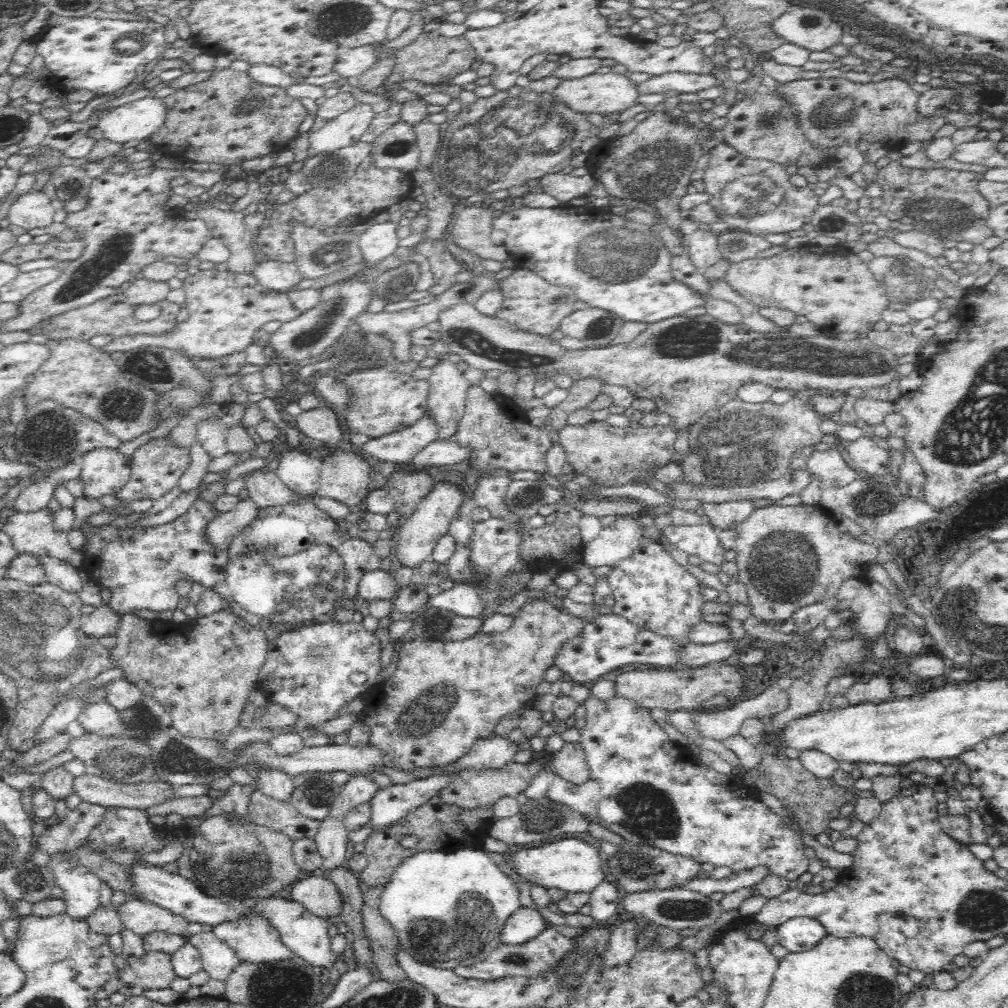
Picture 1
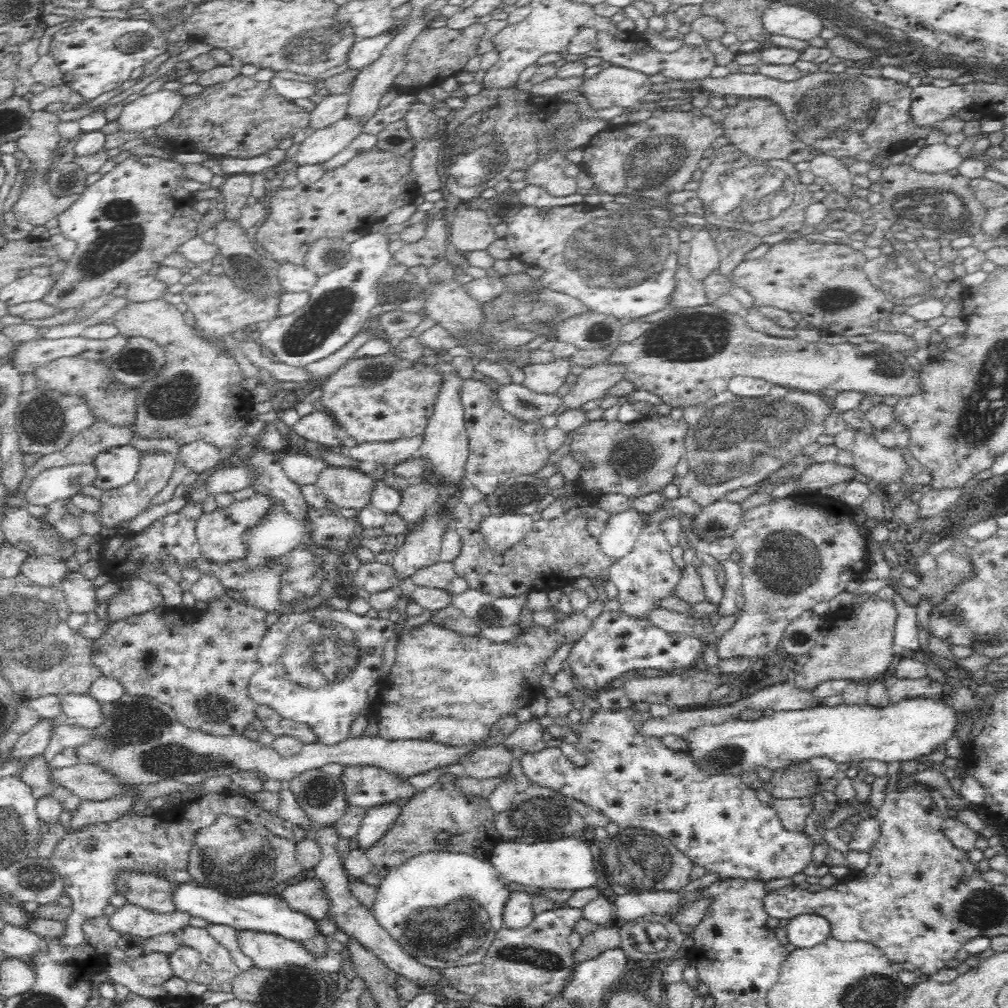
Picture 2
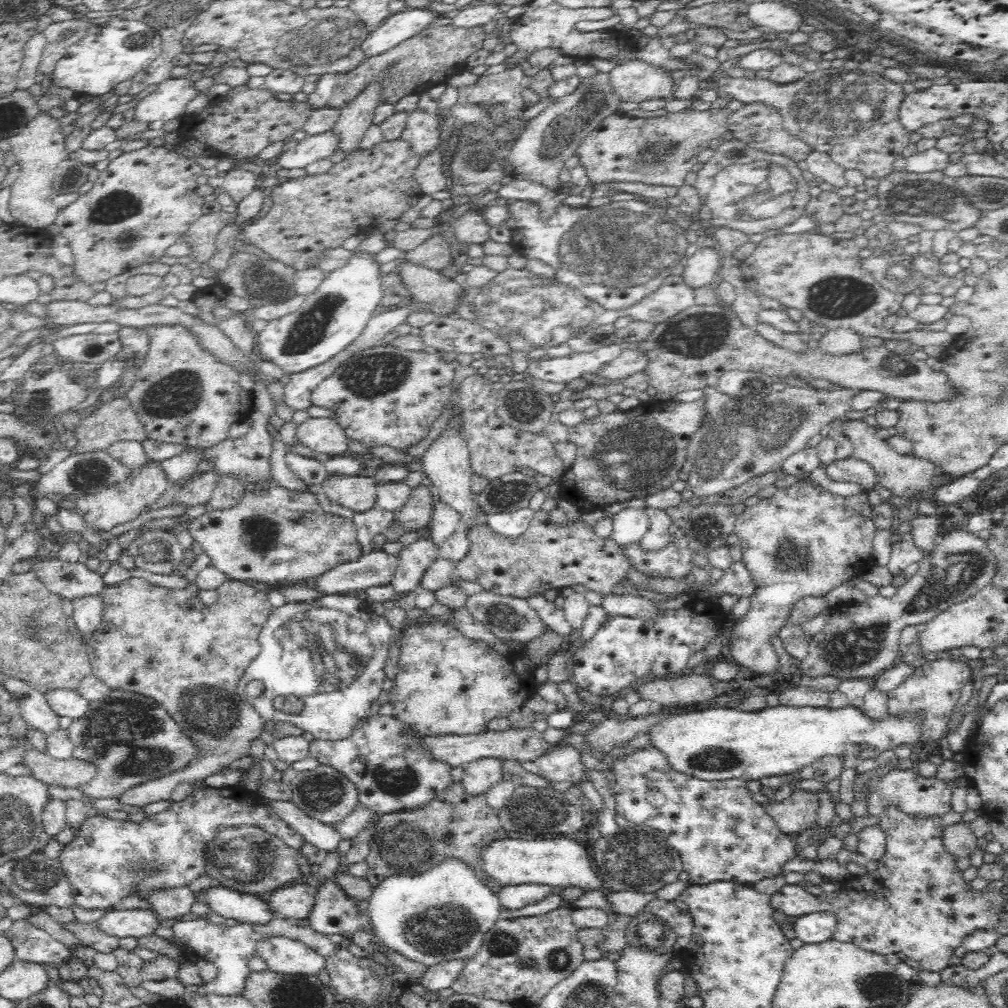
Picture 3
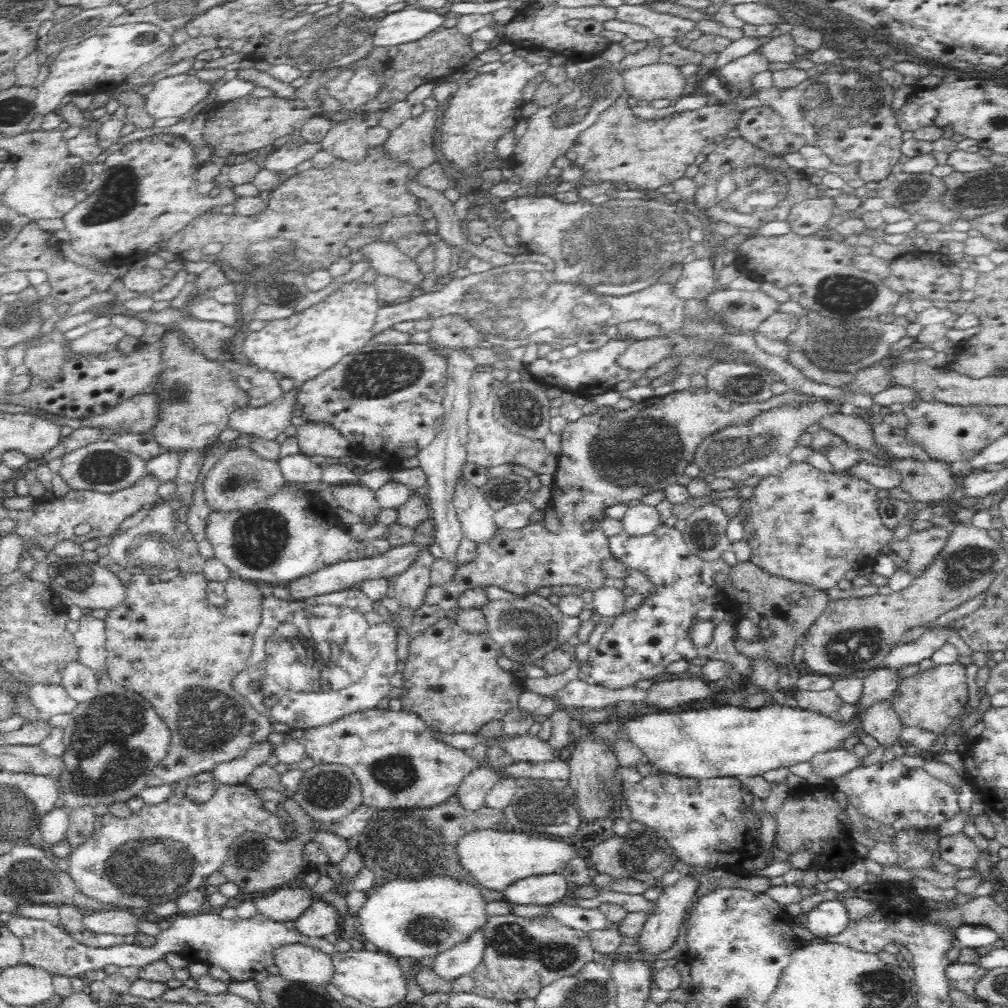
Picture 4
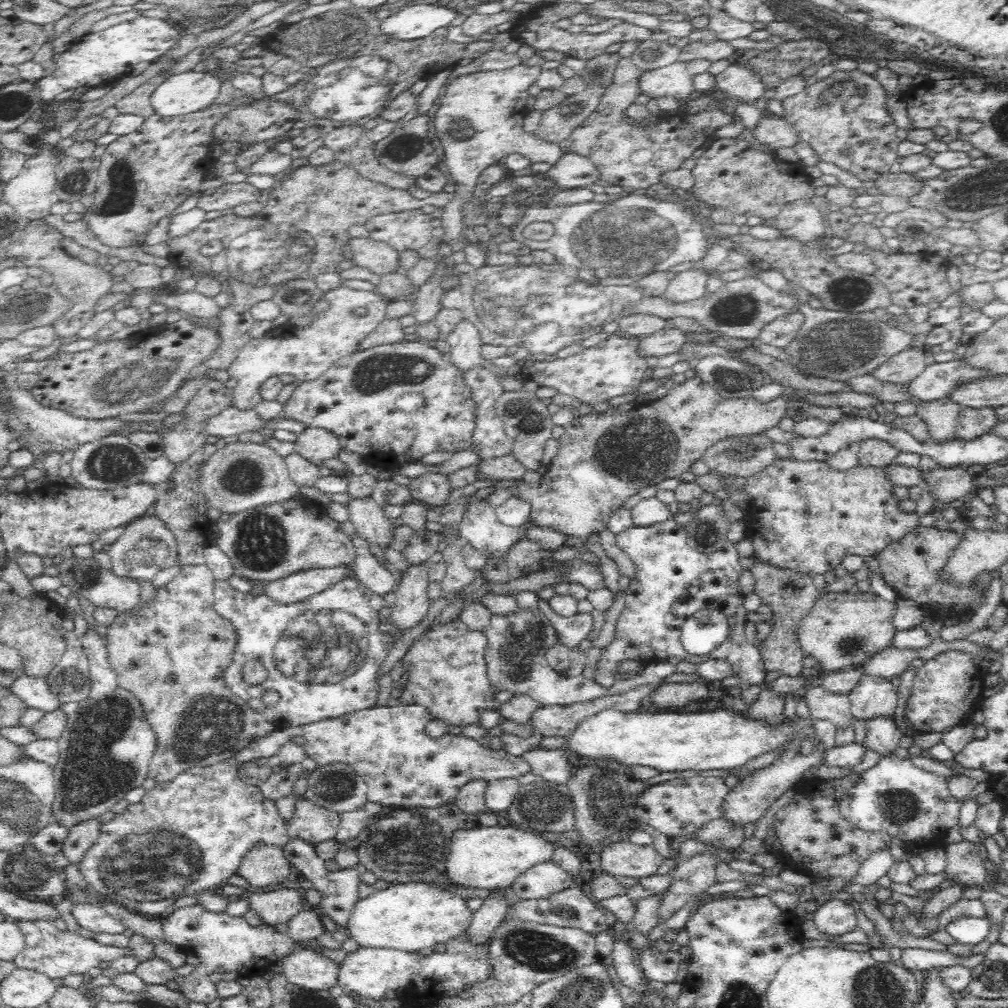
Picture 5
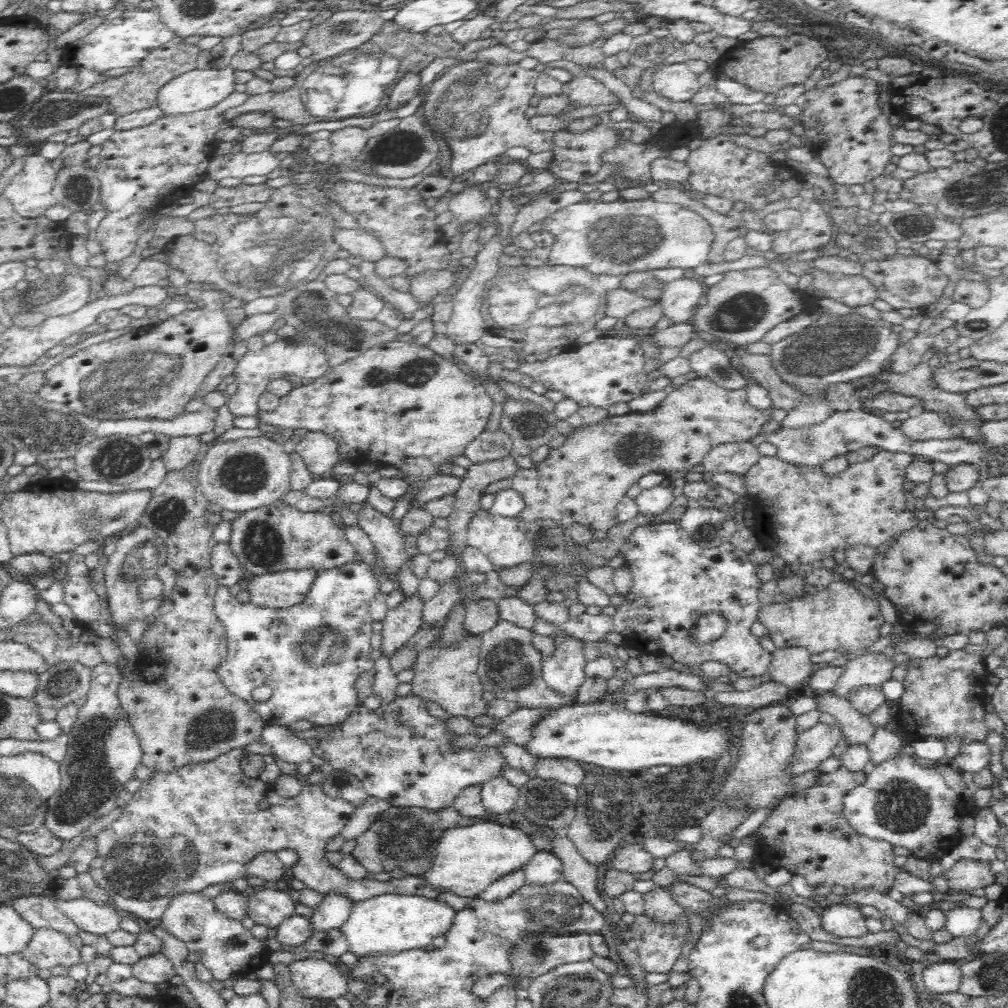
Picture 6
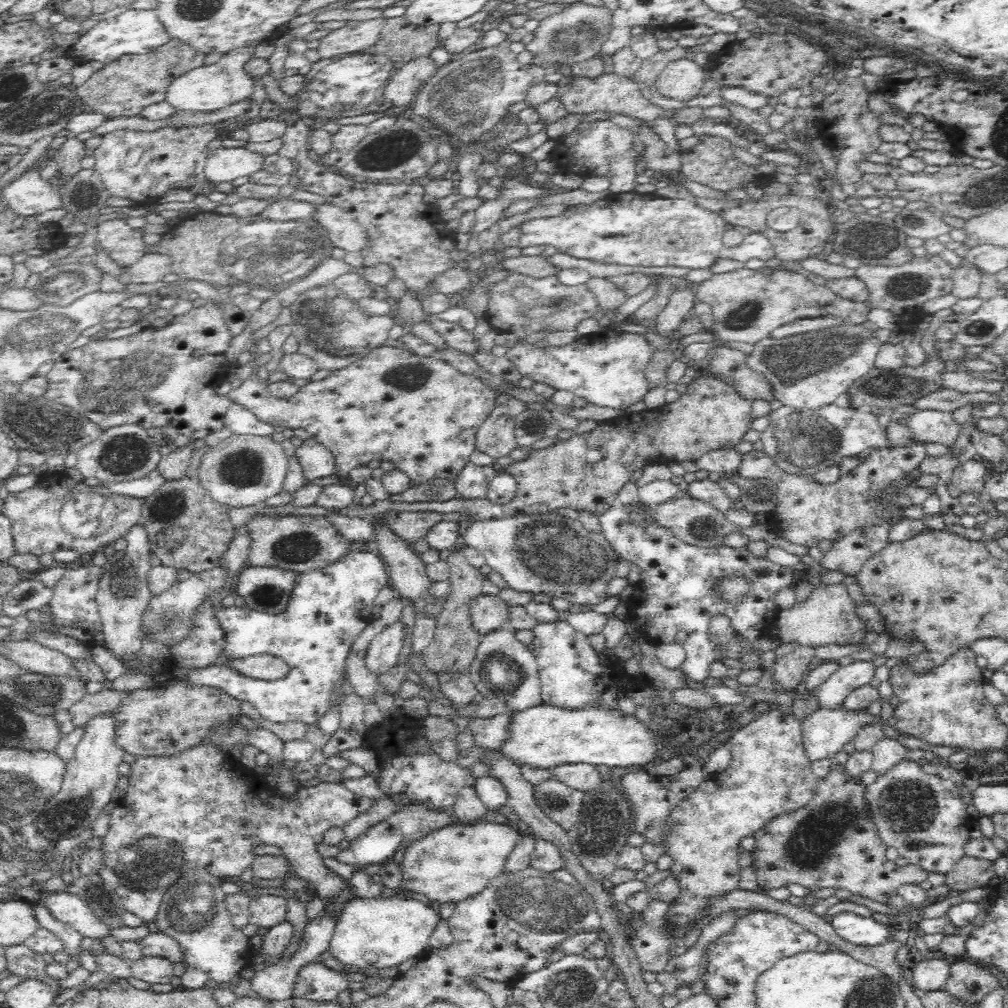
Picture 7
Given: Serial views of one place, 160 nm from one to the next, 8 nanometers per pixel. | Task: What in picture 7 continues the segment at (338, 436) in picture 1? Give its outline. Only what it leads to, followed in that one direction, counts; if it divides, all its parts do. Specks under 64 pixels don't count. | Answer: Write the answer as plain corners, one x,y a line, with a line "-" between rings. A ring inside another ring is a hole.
314,437
305,440
295,448
296,458
309,482
314,479
332,477
335,474
335,460
332,451
320,444

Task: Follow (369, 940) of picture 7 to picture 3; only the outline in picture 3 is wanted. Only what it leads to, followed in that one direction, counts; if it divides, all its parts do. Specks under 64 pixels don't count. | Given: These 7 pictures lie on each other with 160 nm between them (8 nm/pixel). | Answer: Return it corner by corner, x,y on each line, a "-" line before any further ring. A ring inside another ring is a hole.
455,858
448,860
450,862
442,862
440,866
434,866
432,870
428,869
422,874
389,876
373,887
366,912
369,930
380,945
399,952
412,962
420,962
428,967
442,961
448,962
458,958
467,960
476,956
485,931
500,919
501,904
492,889
482,883
466,863

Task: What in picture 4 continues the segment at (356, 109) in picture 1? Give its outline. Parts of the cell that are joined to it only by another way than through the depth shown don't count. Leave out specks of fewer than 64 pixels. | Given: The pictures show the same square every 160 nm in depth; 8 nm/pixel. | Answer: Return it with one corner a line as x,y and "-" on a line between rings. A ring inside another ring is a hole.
299,141
295,147
282,146
270,153
265,160
266,169
272,172
286,172
296,169
297,166
311,160
311,158
322,150
320,143
306,143

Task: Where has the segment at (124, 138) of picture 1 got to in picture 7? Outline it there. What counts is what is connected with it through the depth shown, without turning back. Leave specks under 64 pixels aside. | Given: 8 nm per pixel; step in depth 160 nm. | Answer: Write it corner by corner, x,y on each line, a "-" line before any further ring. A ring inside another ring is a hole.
262,39
246,42
246,44
224,53
224,56
216,64
202,65
186,72
186,74
182,74
168,85
165,100
176,111
188,110
192,113
218,110
239,100
248,99
253,92
254,81
253,76
248,74
243,66
247,60
254,57
256,46
262,42
264,42

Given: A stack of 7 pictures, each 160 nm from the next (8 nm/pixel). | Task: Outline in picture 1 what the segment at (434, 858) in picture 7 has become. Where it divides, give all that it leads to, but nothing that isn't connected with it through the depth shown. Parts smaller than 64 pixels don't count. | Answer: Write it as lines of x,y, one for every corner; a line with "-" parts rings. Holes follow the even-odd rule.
562,838
547,842
541,847
526,846
513,855
513,868
520,878
532,885
559,888
567,893
591,892
604,882
604,871
599,850
594,844
586,844
576,838

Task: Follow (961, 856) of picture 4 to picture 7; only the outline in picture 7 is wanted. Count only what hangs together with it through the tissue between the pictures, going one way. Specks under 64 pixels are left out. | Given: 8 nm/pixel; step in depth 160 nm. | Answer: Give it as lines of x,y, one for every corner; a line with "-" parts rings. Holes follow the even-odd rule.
962,857
946,874
945,884
962,892
971,888
985,888
995,876
994,863
990,860

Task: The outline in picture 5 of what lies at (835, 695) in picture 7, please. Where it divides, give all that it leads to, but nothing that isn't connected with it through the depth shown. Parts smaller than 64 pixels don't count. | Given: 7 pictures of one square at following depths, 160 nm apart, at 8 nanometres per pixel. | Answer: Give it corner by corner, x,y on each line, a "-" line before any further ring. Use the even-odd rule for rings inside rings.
886,648
862,664
863,674
874,678
884,678
890,682
894,677
899,678
910,663
918,659
917,652
916,648
912,648
912,650
908,648

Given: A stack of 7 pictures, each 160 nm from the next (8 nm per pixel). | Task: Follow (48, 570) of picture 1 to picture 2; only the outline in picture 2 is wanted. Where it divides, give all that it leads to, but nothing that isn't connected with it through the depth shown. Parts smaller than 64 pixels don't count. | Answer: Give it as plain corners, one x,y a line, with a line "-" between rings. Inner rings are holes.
70,571
60,583
66,604
72,612
89,613
97,607
96,587
79,571

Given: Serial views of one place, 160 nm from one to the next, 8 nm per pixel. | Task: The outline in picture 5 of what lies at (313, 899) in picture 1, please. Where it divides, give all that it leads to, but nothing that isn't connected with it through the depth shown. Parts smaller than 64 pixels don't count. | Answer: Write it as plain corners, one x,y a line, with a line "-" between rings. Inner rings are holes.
281,885
269,892
250,893
249,906
267,925
286,923
302,911
302,891
295,885

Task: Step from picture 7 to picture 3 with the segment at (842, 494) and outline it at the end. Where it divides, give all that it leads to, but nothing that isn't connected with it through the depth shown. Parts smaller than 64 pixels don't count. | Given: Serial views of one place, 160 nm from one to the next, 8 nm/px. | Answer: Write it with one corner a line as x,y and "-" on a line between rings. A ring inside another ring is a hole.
807,478
788,488
778,489
769,498
749,502
736,518
733,534
742,549
741,561
757,584
750,597
748,612
728,630
729,651
740,666
753,673
773,675
781,668
777,653
772,646
772,634
788,622
792,606
806,596
825,597
832,589
859,578
875,564
871,552
875,524
870,520
870,504
866,494
836,495
818,486
816,480

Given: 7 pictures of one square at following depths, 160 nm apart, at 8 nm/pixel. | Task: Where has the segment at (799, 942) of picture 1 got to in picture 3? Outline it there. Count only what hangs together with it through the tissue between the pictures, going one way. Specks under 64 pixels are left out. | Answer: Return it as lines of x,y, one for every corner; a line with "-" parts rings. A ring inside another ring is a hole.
830,909
813,911
812,914
799,916
793,923
796,938
804,945
821,944
833,939
837,929
837,918

